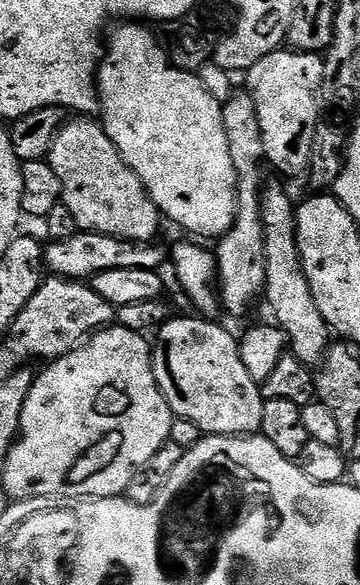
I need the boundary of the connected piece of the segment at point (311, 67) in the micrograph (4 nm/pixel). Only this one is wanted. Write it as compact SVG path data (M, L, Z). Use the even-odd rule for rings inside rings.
M274 49L270 55L264 55L250 66L247 78L249 96L255 101L255 110L259 113L259 129L263 133L266 164L272 170L274 167L281 175L304 176L309 170L315 145L315 129L323 115L321 86L325 84L325 59L320 54L312 55L306 51Z

